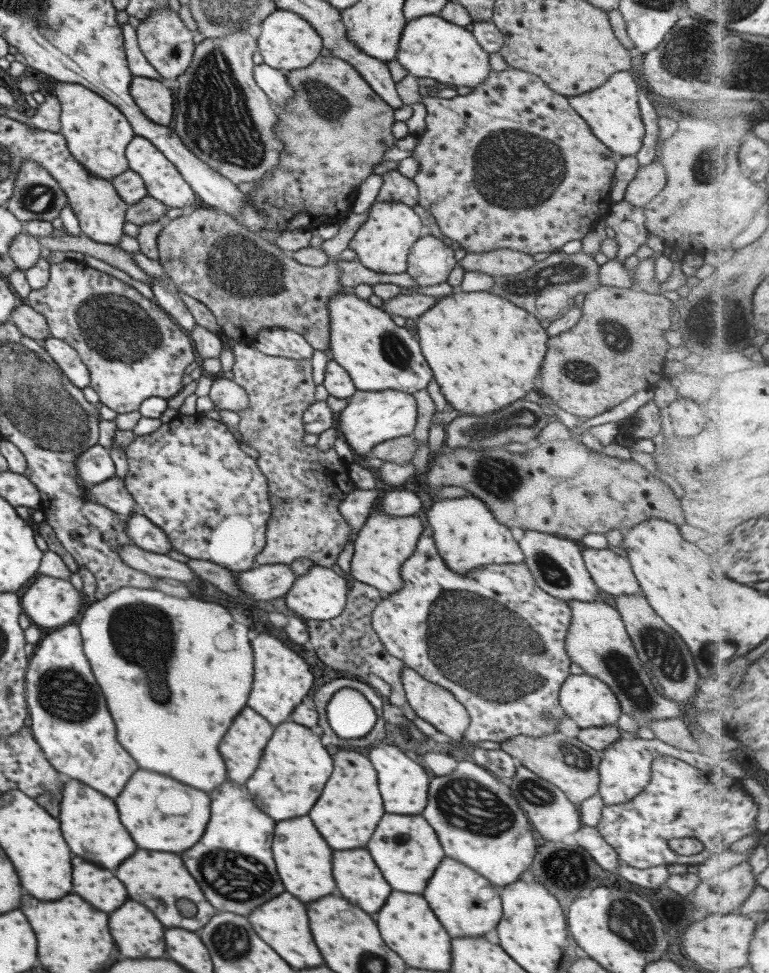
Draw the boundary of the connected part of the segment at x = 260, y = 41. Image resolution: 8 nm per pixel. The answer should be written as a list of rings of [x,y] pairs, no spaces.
[[[276,9],[275,12],[268,14],[260,22],[260,25],[261,31],[256,38],[256,51],[261,55],[263,64],[267,64],[267,67],[281,72],[295,71],[311,65],[320,56],[323,46],[321,38],[313,30],[313,27],[306,20],[303,20],[303,17],[297,16],[297,14],[287,10]]]

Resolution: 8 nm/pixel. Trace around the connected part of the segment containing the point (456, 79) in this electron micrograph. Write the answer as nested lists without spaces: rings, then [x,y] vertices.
[[[438,14],[419,16],[406,21],[397,42],[395,61],[407,71],[407,75],[430,78],[453,88],[475,88],[483,83],[490,72],[488,54],[477,45],[471,32],[459,25],[451,24],[451,21],[443,20]]]

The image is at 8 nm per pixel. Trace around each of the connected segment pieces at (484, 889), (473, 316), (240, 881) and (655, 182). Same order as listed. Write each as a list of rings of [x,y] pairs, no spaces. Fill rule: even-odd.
[[[443,858],[431,874],[423,890],[423,898],[451,939],[459,936],[483,936],[496,928],[501,918],[500,889],[468,866],[451,858]]]
[[[489,291],[451,292],[415,322],[421,354],[451,410],[479,416],[506,407],[533,387],[546,353],[546,329],[523,308]]]
[[[229,780],[209,792],[211,816],[203,836],[189,850],[181,852],[187,872],[199,884],[207,902],[221,910],[245,916],[255,906],[283,892],[271,858],[271,838],[275,822],[259,812],[246,788]]]
[[[657,160],[638,168],[635,177],[624,190],[623,199],[632,205],[642,207],[647,204],[665,185],[665,170]]]

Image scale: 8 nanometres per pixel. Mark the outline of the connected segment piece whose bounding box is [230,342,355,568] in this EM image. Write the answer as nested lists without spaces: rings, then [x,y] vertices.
[[[246,342],[237,343],[231,350],[234,363],[230,368],[230,379],[246,390],[248,400],[247,406],[238,412],[240,420],[237,430],[244,443],[257,452],[254,461],[265,477],[270,502],[269,520],[265,523],[265,546],[254,560],[260,565],[288,565],[298,558],[308,558],[313,565],[330,568],[332,564],[336,564],[337,555],[350,536],[349,526],[339,514],[337,506],[355,486],[349,478],[347,463],[335,453],[333,447],[321,451],[313,445],[306,446],[301,441],[305,433],[303,411],[313,402],[315,396],[311,361],[269,356]]]

